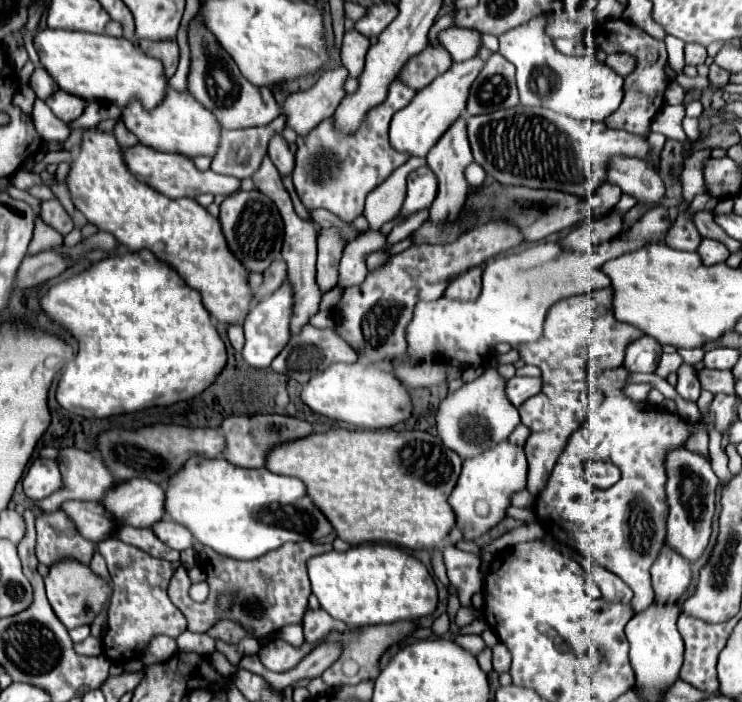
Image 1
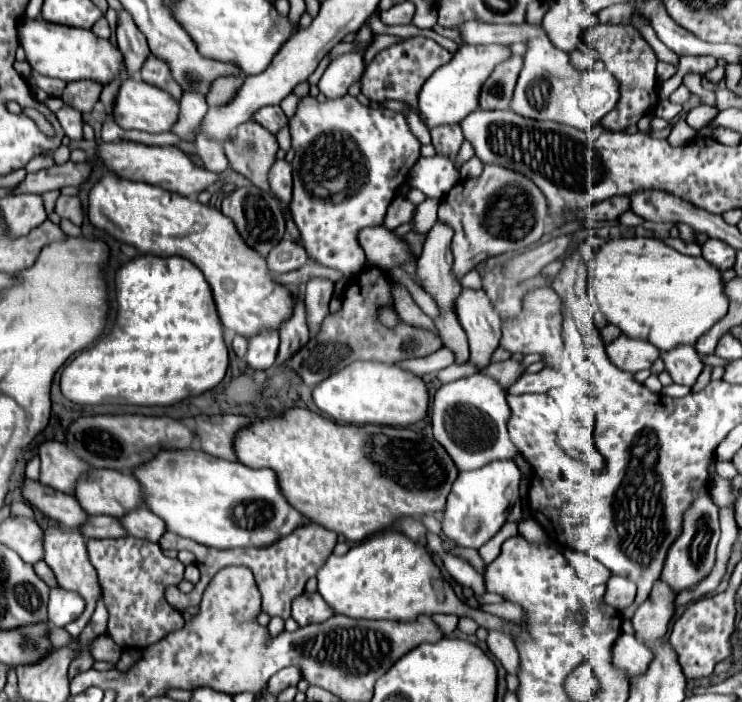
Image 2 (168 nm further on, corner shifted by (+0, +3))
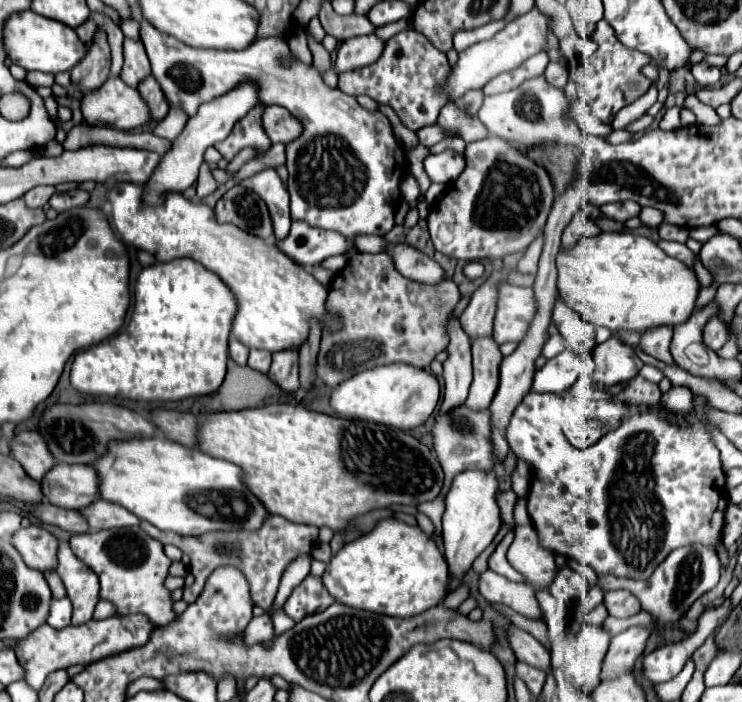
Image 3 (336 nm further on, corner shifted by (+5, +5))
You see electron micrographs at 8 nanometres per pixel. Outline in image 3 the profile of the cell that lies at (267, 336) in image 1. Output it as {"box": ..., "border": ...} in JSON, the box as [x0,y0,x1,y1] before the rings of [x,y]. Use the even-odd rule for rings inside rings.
{"box":[247,349,271,373],"border":[[[251,349],[249,353],[249,363],[247,363],[251,369],[259,371],[259,373],[269,373],[269,367],[271,367],[271,353],[269,351],[263,351],[263,349]]]}

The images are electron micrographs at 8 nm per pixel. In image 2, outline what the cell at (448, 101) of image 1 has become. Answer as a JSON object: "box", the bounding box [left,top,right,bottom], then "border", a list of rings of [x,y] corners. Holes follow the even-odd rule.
{"box":[418,45,510,131],"border":[[[464,45],[460,47],[452,61],[436,69],[434,75],[426,79],[418,93],[418,117],[432,131],[442,125],[456,125],[468,113],[478,109],[478,89],[482,81],[490,75],[490,69],[498,65],[498,61],[510,57],[510,49],[506,45]]]}

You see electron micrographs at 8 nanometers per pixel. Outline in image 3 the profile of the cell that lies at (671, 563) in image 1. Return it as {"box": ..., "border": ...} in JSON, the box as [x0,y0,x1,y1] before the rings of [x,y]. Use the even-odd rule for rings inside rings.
{"box":[599,627,649,681],"border":[[[631,627],[615,635],[609,645],[609,653],[603,659],[599,681],[611,681],[633,669],[637,657],[641,657],[649,631],[645,627]]]}

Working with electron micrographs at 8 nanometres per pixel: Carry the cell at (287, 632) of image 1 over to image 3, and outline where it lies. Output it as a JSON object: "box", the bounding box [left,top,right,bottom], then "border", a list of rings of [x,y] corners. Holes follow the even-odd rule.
{"box":[271,607,295,637],"border":[[[279,607],[277,611],[273,611],[273,617],[271,617],[274,627],[274,637],[279,637],[279,635],[283,635],[287,629],[291,629],[295,623],[293,623],[293,619],[289,619],[287,617],[287,613],[283,611],[283,608]]]}

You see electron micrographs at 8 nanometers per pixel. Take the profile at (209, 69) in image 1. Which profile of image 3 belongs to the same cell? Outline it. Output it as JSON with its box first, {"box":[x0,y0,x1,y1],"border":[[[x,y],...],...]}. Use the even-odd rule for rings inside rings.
{"box":[263,105,303,143],"border":[[[267,105],[263,115],[263,127],[271,139],[271,143],[291,143],[303,131],[303,125],[297,117],[293,117],[287,109],[277,105]]]}

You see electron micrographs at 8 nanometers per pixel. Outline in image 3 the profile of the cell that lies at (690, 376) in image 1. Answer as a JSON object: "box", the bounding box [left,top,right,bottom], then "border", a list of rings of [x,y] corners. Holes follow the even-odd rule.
{"box":[641,327,673,363],"border":[[[655,327],[655,329],[649,329],[645,333],[641,333],[641,349],[663,361],[663,363],[673,363],[673,357],[669,355],[669,339],[673,337],[673,327]]]}

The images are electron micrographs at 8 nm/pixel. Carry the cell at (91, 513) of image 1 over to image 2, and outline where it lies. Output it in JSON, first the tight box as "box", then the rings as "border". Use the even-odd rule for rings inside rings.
{"box":[24,481,90,529],"border":[[[26,481],[24,497],[30,505],[38,507],[46,517],[58,521],[60,525],[64,525],[68,529],[80,529],[90,519],[90,515],[80,507],[80,503],[74,495],[58,493],[56,489],[50,489],[42,483]]]}

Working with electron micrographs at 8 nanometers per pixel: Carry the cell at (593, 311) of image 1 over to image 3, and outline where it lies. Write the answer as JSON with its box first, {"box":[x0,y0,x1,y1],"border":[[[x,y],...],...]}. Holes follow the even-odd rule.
{"box":[493,285,535,345],"border":[[[501,285],[497,287],[497,311],[493,325],[493,339],[497,345],[513,341],[519,343],[535,315],[535,297],[531,287]]]}

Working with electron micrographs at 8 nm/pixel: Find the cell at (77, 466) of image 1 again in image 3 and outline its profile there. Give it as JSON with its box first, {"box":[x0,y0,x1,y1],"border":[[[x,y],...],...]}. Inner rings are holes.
{"box":[11,431,55,481],"border":[[[19,431],[11,441],[11,455],[35,481],[41,481],[55,465],[55,459],[49,455],[49,449],[37,431]]]}

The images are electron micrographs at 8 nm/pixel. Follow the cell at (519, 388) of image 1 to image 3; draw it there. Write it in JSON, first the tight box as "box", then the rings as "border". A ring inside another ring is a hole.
{"box":[533,349,581,393],"border":[[[565,349],[563,353],[555,355],[539,369],[533,377],[533,391],[537,393],[563,393],[575,383],[575,369],[581,363],[581,357],[573,349]]]}

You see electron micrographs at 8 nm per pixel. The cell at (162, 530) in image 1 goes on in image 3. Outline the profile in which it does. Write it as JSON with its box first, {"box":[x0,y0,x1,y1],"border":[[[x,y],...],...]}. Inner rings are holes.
{"box":[79,501,139,531],"border":[[[95,501],[89,507],[79,509],[79,513],[85,517],[89,531],[139,525],[139,519],[133,513],[129,513],[121,505],[113,505],[109,501]]]}

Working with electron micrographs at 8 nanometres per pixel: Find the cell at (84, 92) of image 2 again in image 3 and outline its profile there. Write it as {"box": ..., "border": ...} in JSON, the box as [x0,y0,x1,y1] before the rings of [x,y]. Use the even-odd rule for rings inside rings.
{"box":[71,29,111,93],"border":[[[97,29],[87,55],[71,71],[73,85],[81,93],[89,89],[97,89],[109,77],[109,67],[111,67],[111,53],[107,43],[107,33],[103,29]]]}

